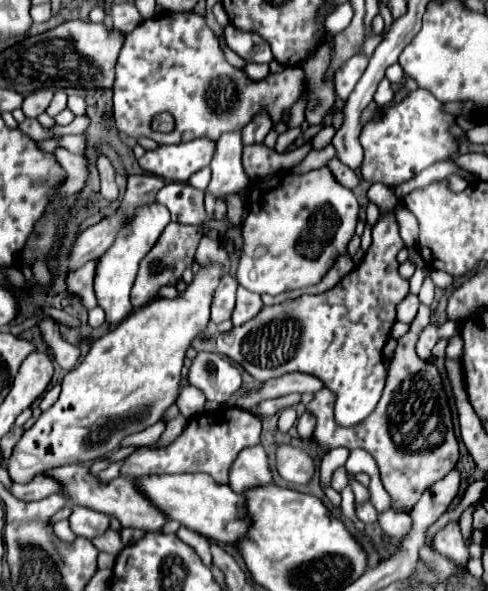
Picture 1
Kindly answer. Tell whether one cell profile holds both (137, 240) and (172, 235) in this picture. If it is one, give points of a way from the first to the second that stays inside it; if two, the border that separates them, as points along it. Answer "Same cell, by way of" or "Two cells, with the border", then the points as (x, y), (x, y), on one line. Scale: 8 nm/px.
Two cells, with the border (130, 294), (141, 260), (145, 258), (151, 251), (151, 248), (157, 243), (157, 240), (161, 237), (163, 230), (170, 221)

